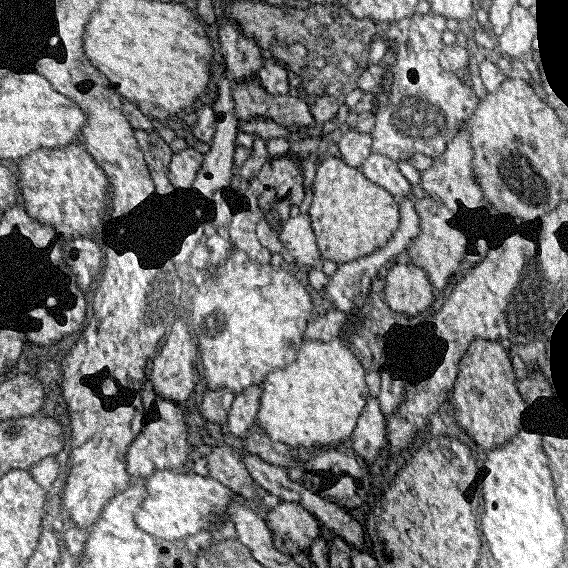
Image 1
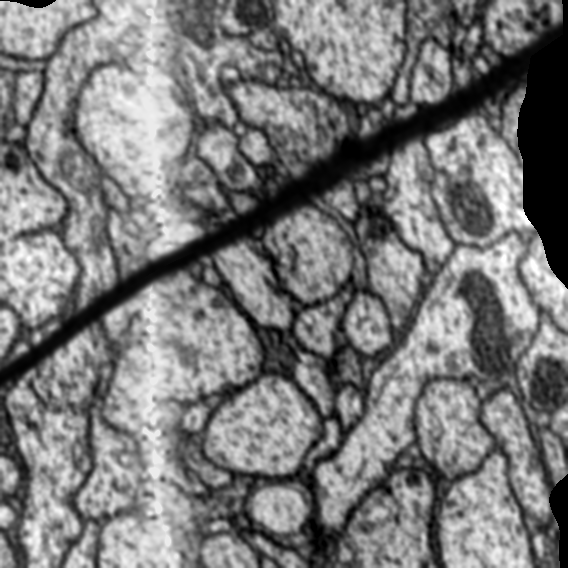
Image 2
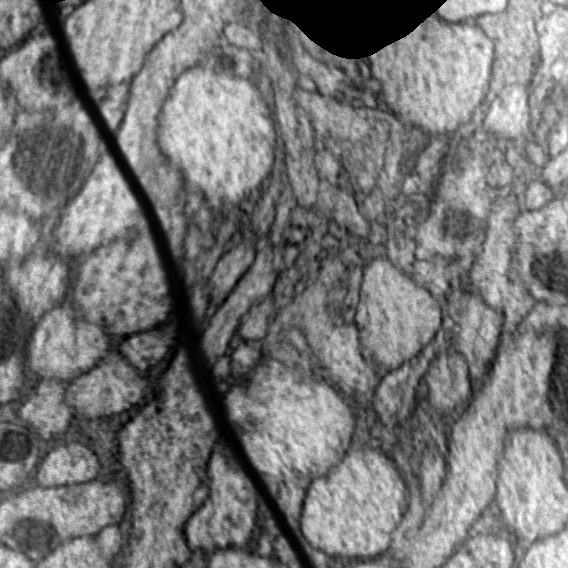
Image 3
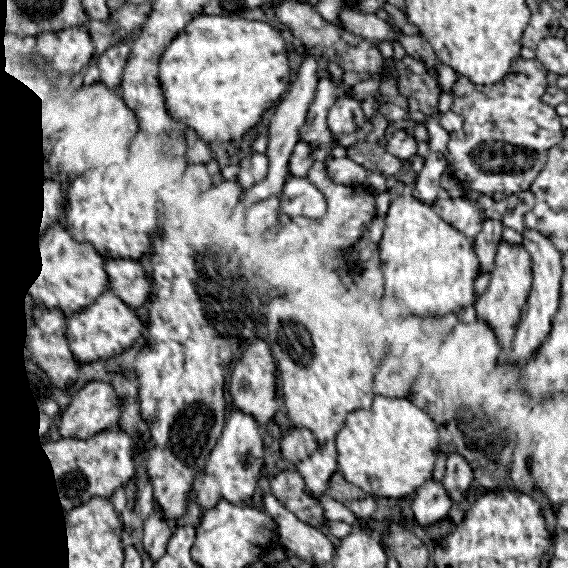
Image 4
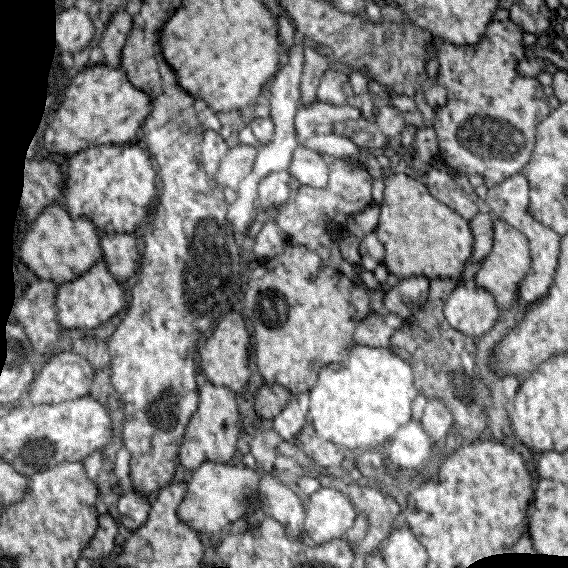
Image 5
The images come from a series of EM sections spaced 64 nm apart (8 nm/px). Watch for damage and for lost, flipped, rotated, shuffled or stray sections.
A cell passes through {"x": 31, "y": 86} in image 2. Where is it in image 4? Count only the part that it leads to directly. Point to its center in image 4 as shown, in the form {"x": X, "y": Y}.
{"x": 111, "y": 65}

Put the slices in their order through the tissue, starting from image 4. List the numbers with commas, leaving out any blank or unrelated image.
4, 5, 1, 3, 2

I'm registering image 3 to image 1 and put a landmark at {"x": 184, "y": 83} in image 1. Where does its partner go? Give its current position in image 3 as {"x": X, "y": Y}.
{"x": 250, "y": 169}

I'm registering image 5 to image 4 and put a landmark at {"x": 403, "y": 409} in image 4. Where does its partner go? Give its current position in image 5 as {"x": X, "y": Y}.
{"x": 382, "y": 361}

